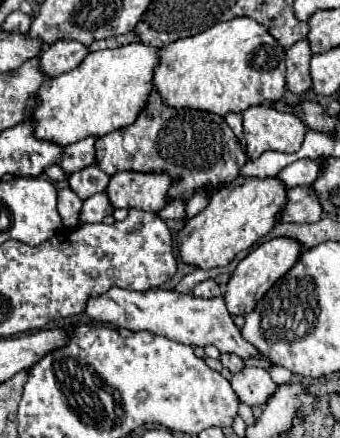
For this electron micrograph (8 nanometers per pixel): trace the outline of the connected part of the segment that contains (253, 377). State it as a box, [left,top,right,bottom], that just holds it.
[232,367,278,407]

